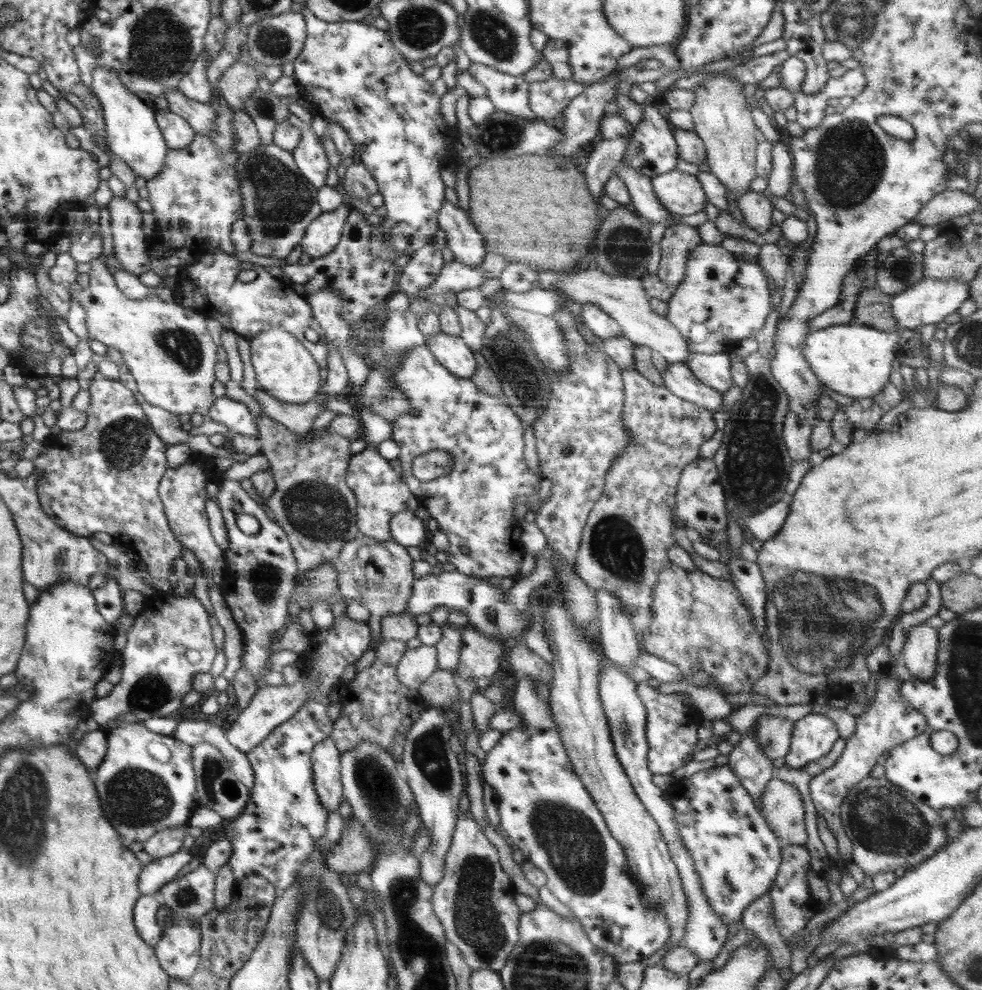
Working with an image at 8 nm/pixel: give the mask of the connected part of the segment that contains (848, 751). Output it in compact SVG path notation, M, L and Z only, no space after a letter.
M888 667L886 670L886 679L882 679L882 681L877 684L876 694L874 694L876 698L874 698L874 702L872 702L870 709L864 712L861 718L856 719L857 726L853 736L845 739L845 750L842 752L840 758L838 758L838 761L834 764L834 766L828 768L828 770L824 770L822 773L815 775L809 782L808 788L810 788L810 794L812 802L816 808L816 812L826 819L828 828L830 828L830 831L832 831L832 834L837 840L838 852L849 862L852 861L852 852L854 852L854 850L852 850L853 844L850 842L850 839L848 839L848 836L845 834L841 824L841 802L848 796L850 789L862 782L862 779L866 779L866 777L870 776L872 768L877 764L877 760L882 754L886 753L886 751L890 751L896 746L899 746L899 744L910 740L911 738L918 737L925 730L925 717L921 713L917 713L912 710L901 696L900 690L902 684L903 681L900 677L896 677L896 675L891 674Z

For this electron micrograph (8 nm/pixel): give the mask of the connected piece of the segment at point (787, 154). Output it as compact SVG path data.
M783 137L772 148L772 172L768 177L767 189L776 198L788 194L793 182L793 160L786 138Z

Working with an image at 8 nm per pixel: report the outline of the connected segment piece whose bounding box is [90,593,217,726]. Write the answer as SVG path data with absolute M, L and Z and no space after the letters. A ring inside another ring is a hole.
M193 593L185 597L170 596L158 616L138 614L126 633L127 643L121 651L121 682L114 686L109 696L92 703L91 717L98 725L106 726L111 720L118 723L122 721L120 716L132 723L145 722L177 711L186 694L193 691L194 676L210 672L217 655L208 617Z

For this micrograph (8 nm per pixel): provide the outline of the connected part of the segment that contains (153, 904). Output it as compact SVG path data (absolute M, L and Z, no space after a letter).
M155 894L142 895L137 901L133 914L138 934L153 947L163 937L162 928L158 925L156 917L160 906L161 902Z

